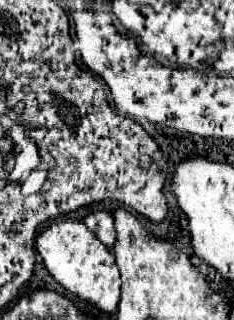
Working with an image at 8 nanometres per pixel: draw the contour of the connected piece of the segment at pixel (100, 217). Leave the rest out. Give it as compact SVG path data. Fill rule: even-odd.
M93 211L85 217L85 225L99 237L99 241L107 247L113 247L115 241L115 225L113 215L107 211Z

